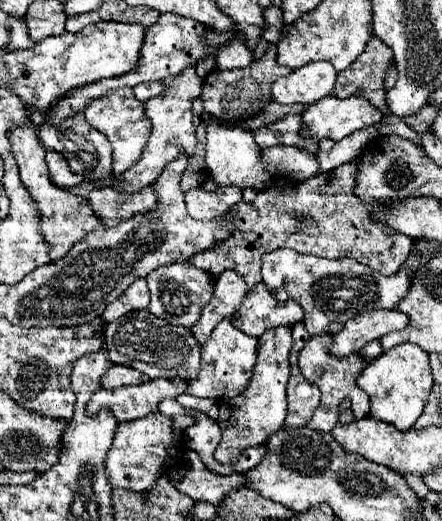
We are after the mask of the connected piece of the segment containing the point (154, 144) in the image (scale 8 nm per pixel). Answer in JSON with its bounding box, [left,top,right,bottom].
[114,66,202,194]

